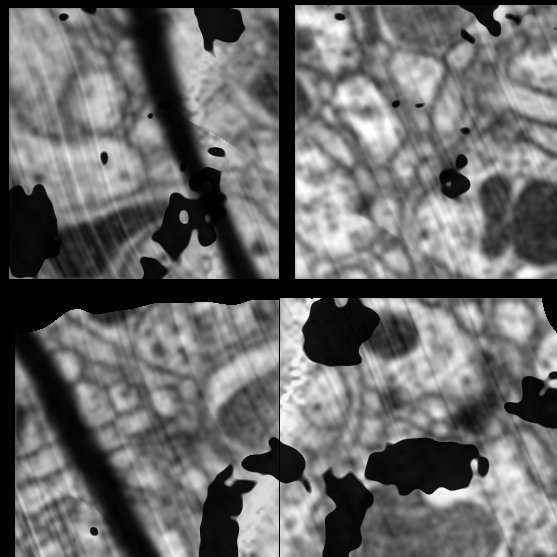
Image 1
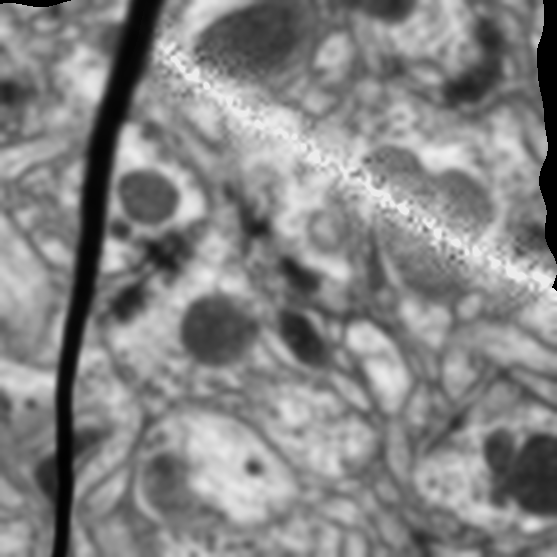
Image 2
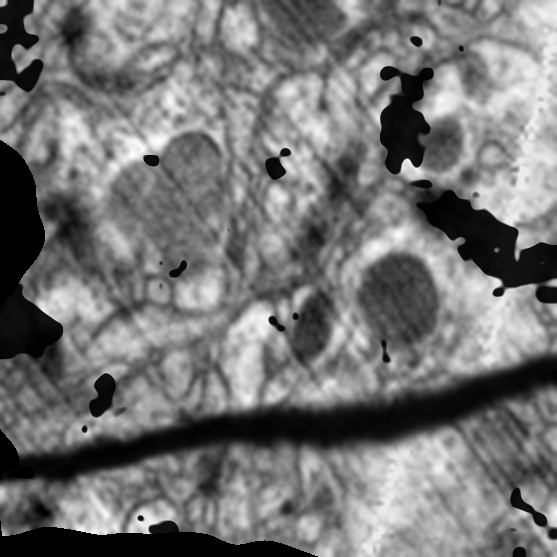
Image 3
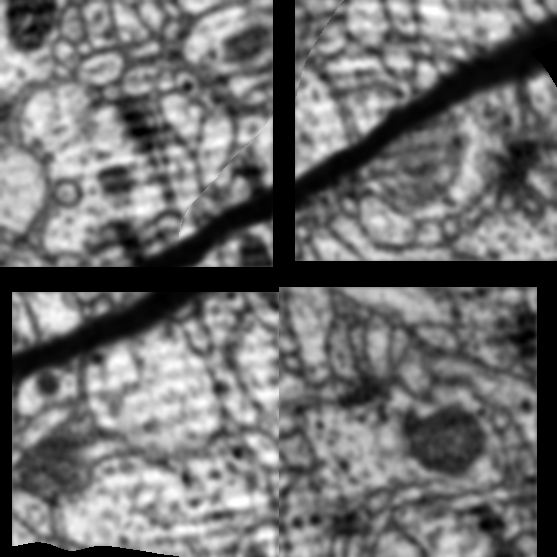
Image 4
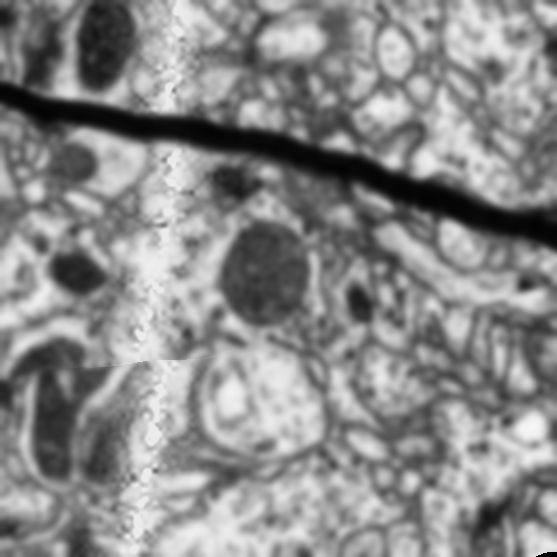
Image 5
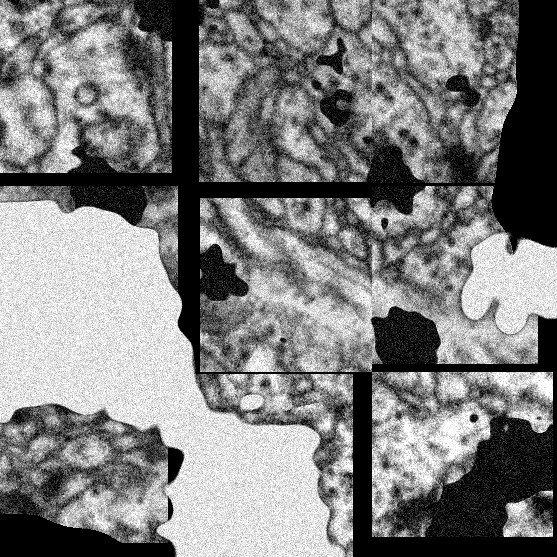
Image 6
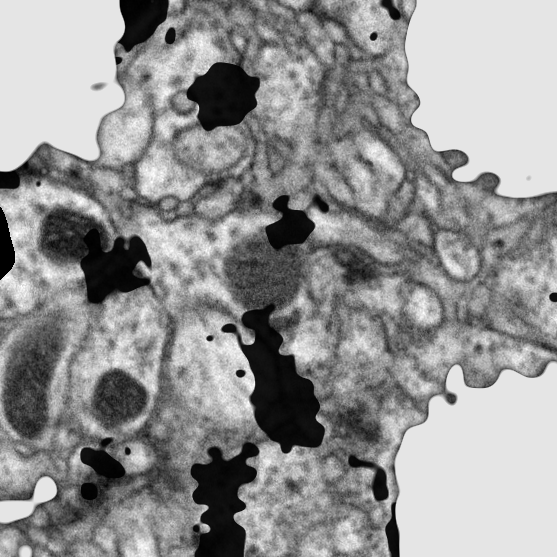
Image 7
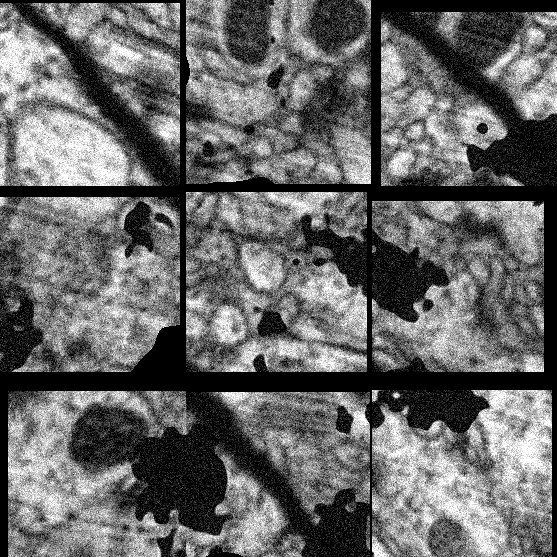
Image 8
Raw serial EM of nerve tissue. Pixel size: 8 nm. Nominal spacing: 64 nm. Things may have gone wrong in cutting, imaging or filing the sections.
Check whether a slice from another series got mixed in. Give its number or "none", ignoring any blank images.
none

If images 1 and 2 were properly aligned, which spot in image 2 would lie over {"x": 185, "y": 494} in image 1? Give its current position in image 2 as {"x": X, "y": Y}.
{"x": 196, "y": 132}

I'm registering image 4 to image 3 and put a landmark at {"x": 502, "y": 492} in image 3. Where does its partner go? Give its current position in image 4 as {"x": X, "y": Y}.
{"x": 64, "y": 511}

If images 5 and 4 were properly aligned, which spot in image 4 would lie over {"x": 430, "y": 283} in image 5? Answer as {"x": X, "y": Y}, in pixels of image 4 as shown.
{"x": 355, "y": 249}

